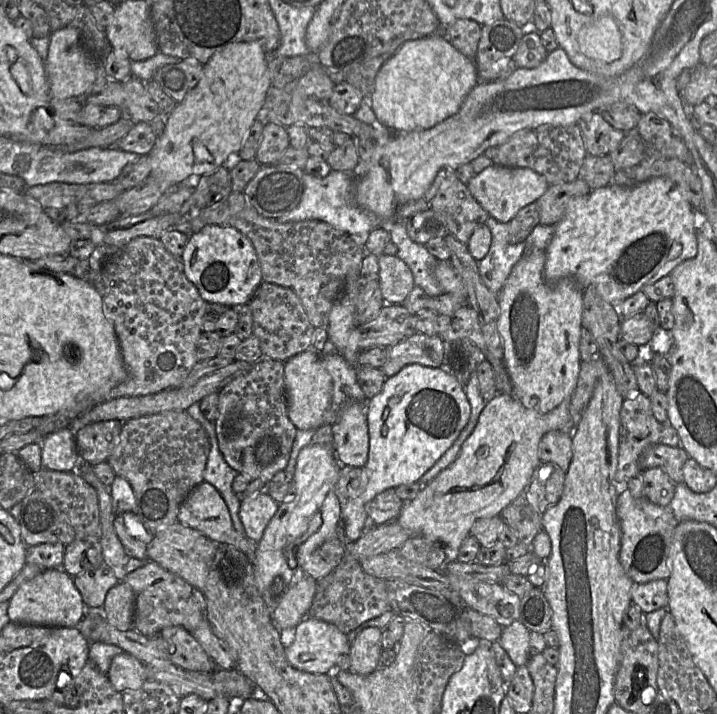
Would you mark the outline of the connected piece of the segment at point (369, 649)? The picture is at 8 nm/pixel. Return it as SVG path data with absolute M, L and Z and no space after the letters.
M369 627L361 631L351 642L348 655L351 671L360 675L367 675L377 669L380 653L382 629Z

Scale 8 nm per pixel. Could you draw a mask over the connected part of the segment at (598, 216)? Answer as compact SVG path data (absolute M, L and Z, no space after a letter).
M654 177L633 187L611 183L568 203L545 251L544 279L548 283L569 277L583 290L593 286L607 303L619 306L644 286L670 275L677 265L697 255L695 211L681 189L667 177Z

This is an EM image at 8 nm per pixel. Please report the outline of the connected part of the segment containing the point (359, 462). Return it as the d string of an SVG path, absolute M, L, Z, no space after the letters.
M351 402L332 425L333 447L342 466L363 468L368 460L367 403Z

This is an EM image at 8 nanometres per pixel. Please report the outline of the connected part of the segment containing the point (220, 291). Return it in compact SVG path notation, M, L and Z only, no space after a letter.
M208 224L188 237L181 255L183 271L206 302L239 307L252 298L263 281L259 259L251 241L232 226Z

